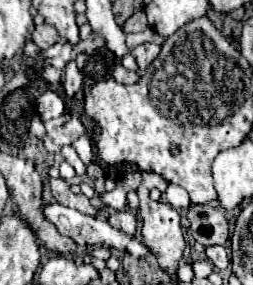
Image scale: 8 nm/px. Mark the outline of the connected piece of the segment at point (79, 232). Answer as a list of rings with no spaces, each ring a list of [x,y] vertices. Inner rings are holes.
[[[46,203],[44,215],[58,227],[62,235],[74,239],[80,247],[106,245],[110,249],[124,249],[134,257],[142,257],[148,251],[142,241],[116,231],[104,217],[90,217],[60,203]]]

